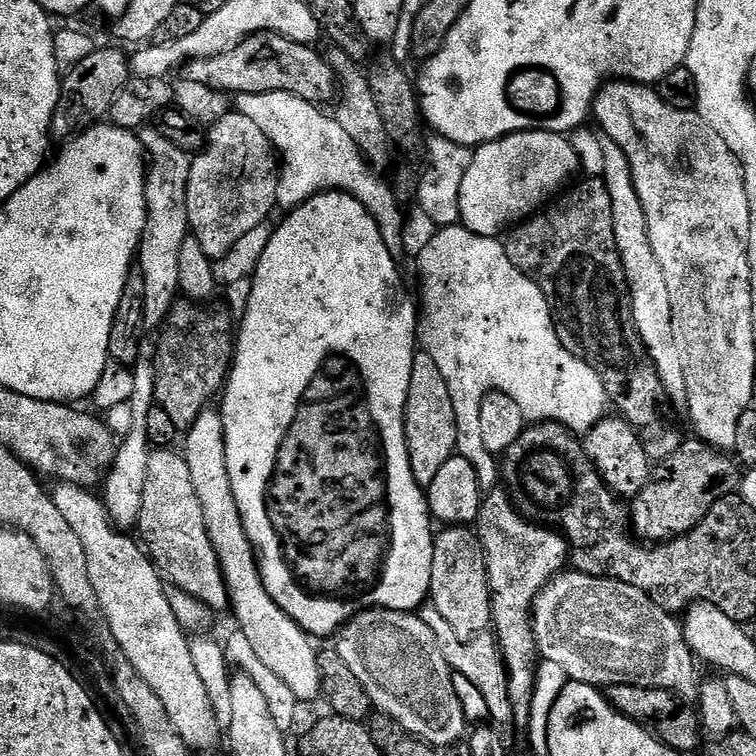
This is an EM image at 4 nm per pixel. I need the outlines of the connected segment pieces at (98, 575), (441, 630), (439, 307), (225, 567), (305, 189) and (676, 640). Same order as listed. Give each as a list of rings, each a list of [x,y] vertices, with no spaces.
[[[57,483],[55,487],[51,489],[50,495],[54,502],[54,506],[58,506],[58,511],[61,512],[62,518],[66,518],[66,522],[70,522],[70,527],[73,528],[74,534],[78,534],[78,538],[82,541],[82,546],[86,549],[86,566],[90,566],[90,582],[94,585],[94,594],[98,594],[96,606],[99,615],[104,615],[104,620],[108,623],[107,631],[116,639],[118,646],[124,651],[126,658],[134,666],[134,670],[138,670],[138,674],[142,674],[142,678],[146,678],[146,682],[150,682],[150,690],[154,690],[154,694],[158,694],[158,698],[162,698],[162,706],[166,706],[166,714],[170,718],[170,722],[174,726],[176,733],[179,734],[182,739],[188,743],[189,748],[193,750],[199,750],[199,748],[212,748],[219,740],[221,743],[222,729],[215,720],[214,707],[211,706],[206,687],[204,683],[202,683],[202,679],[197,673],[197,667],[194,666],[194,661],[191,658],[190,640],[189,637],[184,637],[187,636],[186,629],[180,625],[178,618],[174,614],[174,610],[170,606],[170,602],[168,601],[169,593],[167,591],[164,592],[164,588],[166,589],[165,581],[162,579],[155,563],[150,559],[149,553],[145,551],[139,543],[136,545],[135,542],[128,537],[131,535],[129,535],[127,531],[117,528],[116,525],[112,523],[112,520],[108,517],[107,510],[104,509],[103,499],[101,499],[97,493],[95,496],[94,493],[95,491],[87,488],[80,488],[76,484]]]
[[[431,602],[425,603],[419,609],[418,615],[422,622],[426,622],[426,626],[430,626],[430,630],[434,630],[434,638],[438,642],[446,662],[452,667],[453,673],[457,677],[465,676],[472,683],[473,690],[484,699],[484,704],[494,719],[509,719],[512,716],[512,703],[508,697],[508,675],[495,635],[491,631],[486,631],[472,640],[460,640],[458,634],[454,634],[450,622],[446,622],[446,618],[442,618],[442,614],[438,614],[438,610]]]
[[[432,134],[427,137],[424,154],[426,167],[420,178],[415,203],[431,217],[431,221],[444,227],[439,229],[416,260],[422,282],[418,344],[421,351],[430,354],[430,358],[437,363],[438,370],[449,387],[456,428],[459,431],[456,439],[457,453],[474,466],[487,465],[494,460],[493,453],[481,446],[481,438],[475,429],[481,402],[493,391],[506,393],[512,398],[525,421],[562,424],[573,434],[590,431],[595,424],[605,419],[607,412],[604,411],[610,408],[602,378],[589,364],[570,354],[561,345],[545,295],[536,283],[526,278],[510,262],[503,243],[497,237],[476,235],[463,225],[456,224],[462,178],[472,161],[472,152],[462,144],[455,144],[444,136]]]
[[[209,406],[204,409],[202,414],[198,414],[198,422],[194,422],[191,429],[183,437],[184,448],[182,455],[186,466],[190,466],[190,478],[194,481],[194,494],[198,494],[198,502],[202,502],[202,518],[206,522],[206,530],[210,534],[210,542],[218,556],[220,569],[224,575],[224,581],[228,587],[228,599],[230,601],[230,612],[236,615],[239,632],[244,635],[254,646],[254,654],[262,658],[262,662],[269,670],[274,670],[290,690],[294,690],[297,701],[312,700],[315,696],[321,695],[320,690],[320,658],[318,648],[315,648],[313,637],[303,632],[298,626],[298,622],[291,620],[270,598],[266,586],[260,577],[260,567],[256,565],[256,551],[252,549],[250,538],[242,526],[242,514],[238,510],[238,502],[234,498],[234,490],[230,486],[230,474],[226,466],[226,446],[224,445],[224,423],[220,417],[219,411],[215,407]]]
[[[286,92],[237,95],[235,100],[235,111],[246,114],[250,122],[258,125],[258,130],[262,130],[266,138],[270,138],[282,161],[280,189],[276,195],[276,203],[281,209],[298,208],[321,192],[348,192],[358,202],[362,202],[362,206],[366,206],[366,210],[380,227],[380,233],[392,257],[397,262],[405,259],[405,209],[400,209],[403,207],[396,198],[393,185],[380,181],[381,173],[364,159],[358,146],[354,146],[354,141],[350,139],[350,134],[346,134],[346,130],[342,130],[342,126],[336,123],[335,115],[328,113],[327,116],[323,107],[297,96],[290,96]]]
[[[575,570],[565,571],[563,574],[554,577],[554,579],[536,595],[536,600],[532,604],[532,633],[536,639],[537,653],[539,653],[544,660],[549,660],[558,666],[562,666],[565,677],[567,677],[569,681],[578,684],[595,684],[597,686],[625,684],[626,686],[657,688],[658,690],[672,692],[675,696],[679,696],[688,702],[697,699],[698,679],[696,680],[696,667],[698,667],[698,661],[696,657],[693,656],[690,646],[684,641],[684,629],[681,621],[677,619],[673,613],[662,610],[662,606],[658,606],[649,596],[642,594],[642,590],[638,590],[634,586],[626,586],[626,582],[610,580],[607,576],[587,576]]]

